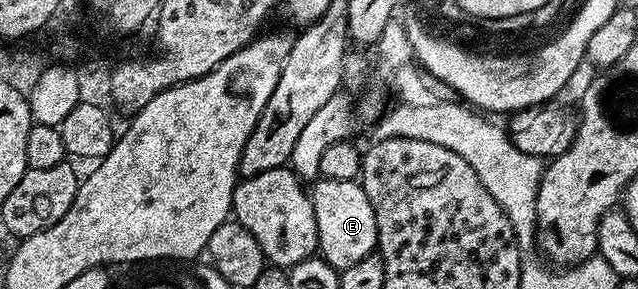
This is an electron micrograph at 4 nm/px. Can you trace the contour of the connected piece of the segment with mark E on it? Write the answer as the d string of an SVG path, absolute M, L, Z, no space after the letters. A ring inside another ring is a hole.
M319 177L313 186L310 203L316 216L318 250L327 264L340 272L344 268L352 268L352 264L364 260L364 256L375 253L378 249L376 212L372 212L372 200L368 200L361 181Z

